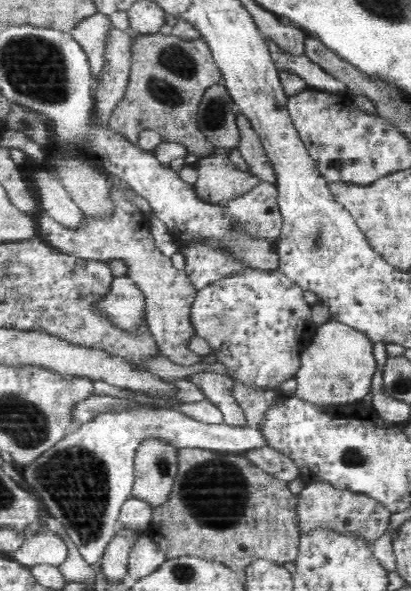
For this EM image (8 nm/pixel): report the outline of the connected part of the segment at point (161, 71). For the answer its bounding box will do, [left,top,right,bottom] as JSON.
[108,30,222,154]

